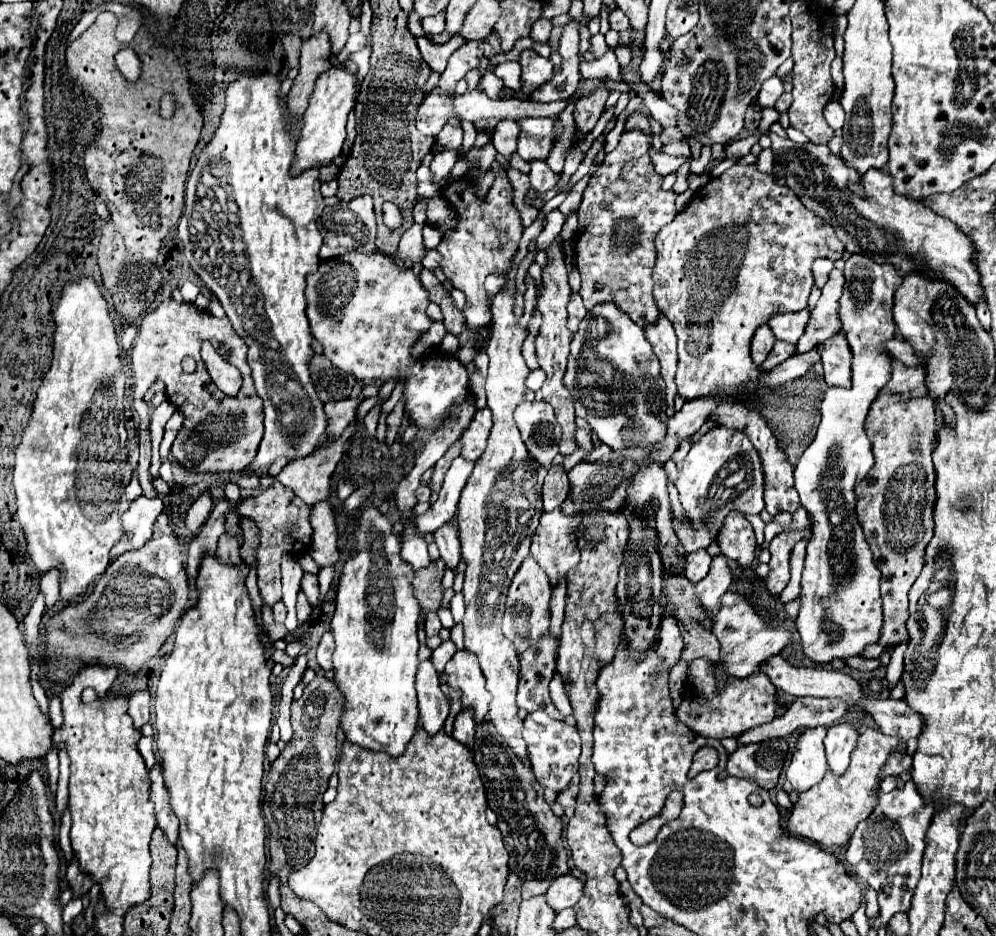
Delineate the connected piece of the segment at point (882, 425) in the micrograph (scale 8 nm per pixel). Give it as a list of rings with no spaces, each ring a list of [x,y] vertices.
[[[880,394],[868,412],[866,430],[876,462],[856,486],[856,516],[874,554],[874,562],[882,572],[884,626],[878,644],[894,648],[908,640],[908,590],[924,568],[924,548],[928,548],[934,536],[932,506],[936,502],[936,472],[932,452],[940,426],[930,398],[902,400],[894,394]]]

